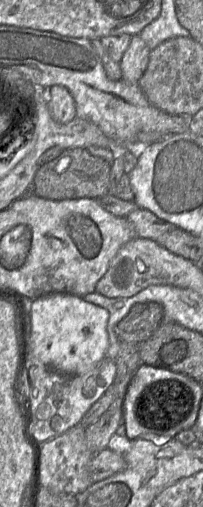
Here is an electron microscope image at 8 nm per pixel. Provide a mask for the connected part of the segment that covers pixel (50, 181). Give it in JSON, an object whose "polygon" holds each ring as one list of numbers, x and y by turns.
{"polygon":[[67,148,55,159,39,166,28,193,50,200,97,199,109,193,110,168,111,164,85,148]]}

